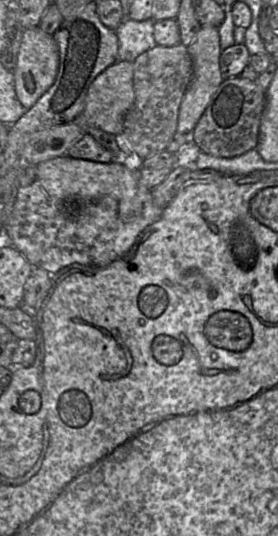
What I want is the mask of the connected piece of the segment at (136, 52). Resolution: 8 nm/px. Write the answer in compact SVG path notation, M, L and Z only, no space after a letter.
M124 19L115 30L119 41L118 61L134 62L140 54L157 45L154 39L154 22L153 19Z

